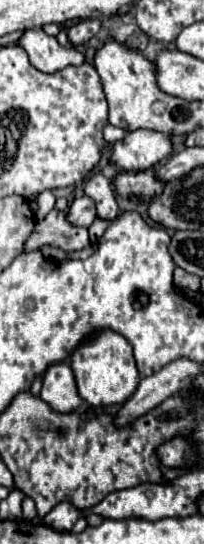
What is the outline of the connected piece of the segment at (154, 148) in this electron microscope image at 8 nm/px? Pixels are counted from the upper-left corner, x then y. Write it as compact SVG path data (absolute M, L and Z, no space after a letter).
M137 129L113 145L111 161L123 171L141 171L147 167L155 167L171 153L173 141L169 135Z

